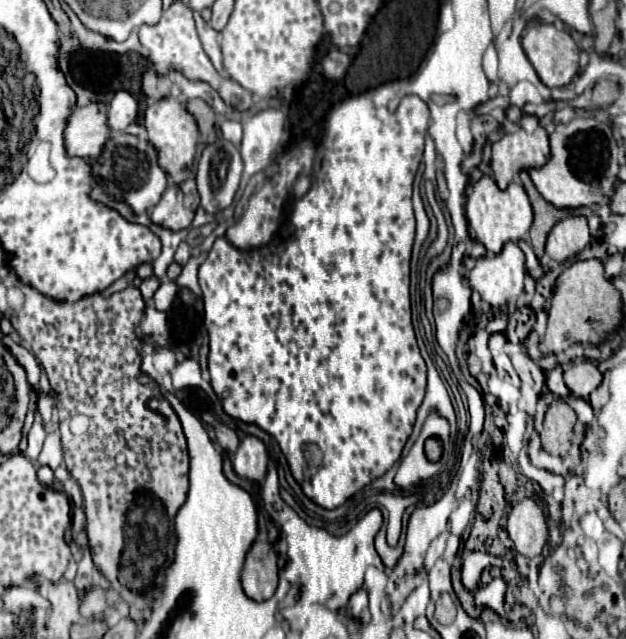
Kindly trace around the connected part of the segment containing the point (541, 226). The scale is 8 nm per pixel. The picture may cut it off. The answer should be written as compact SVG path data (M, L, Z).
M521 171L519 177L521 177L521 183L523 183L523 187L525 187L525 191L527 191L529 199L531 199L531 207L533 207L533 213L535 213L535 219L533 219L533 225L531 225L529 235L531 235L531 245L533 245L535 255L537 255L537 259L541 259L543 257L545 239L547 239L551 227L559 219L563 219L567 215L567 211L565 209L555 209L551 203L543 201L543 197L533 187L527 171Z

